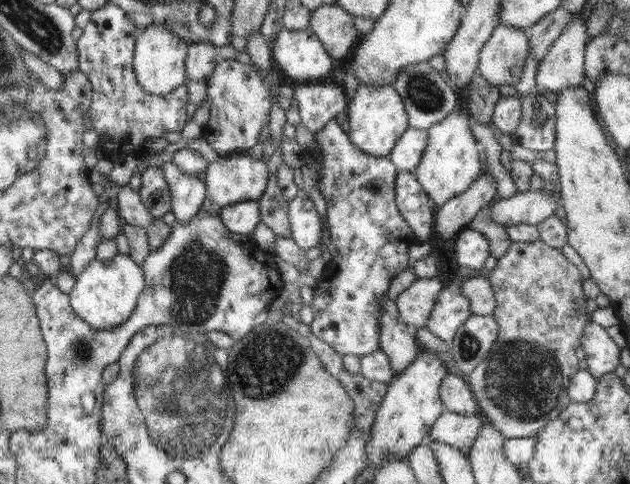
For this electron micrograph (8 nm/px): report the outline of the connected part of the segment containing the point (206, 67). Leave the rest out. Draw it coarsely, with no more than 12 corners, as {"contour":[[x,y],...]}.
{"contour":[[192,43],[184,62],[187,78],[206,82],[219,48]]}

